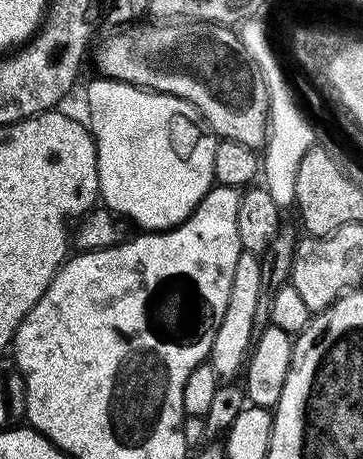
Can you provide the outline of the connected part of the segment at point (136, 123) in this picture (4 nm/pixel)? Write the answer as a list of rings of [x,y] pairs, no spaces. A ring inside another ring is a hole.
[[[98,76],[96,80],[86,87],[85,101],[89,104],[89,121],[87,120],[87,125],[93,134],[93,141],[97,145],[97,188],[104,208],[121,214],[122,217],[128,219],[130,222],[136,223],[138,221],[141,224],[140,228],[145,231],[172,229],[174,225],[185,221],[193,214],[193,208],[197,206],[198,201],[203,200],[215,183],[213,152],[210,150],[204,151],[203,148],[197,147],[197,140],[201,137],[200,131],[197,130],[197,125],[199,126],[197,108],[175,95],[157,93],[153,89],[140,89],[137,85],[128,85],[122,81],[113,81],[109,77]]]

